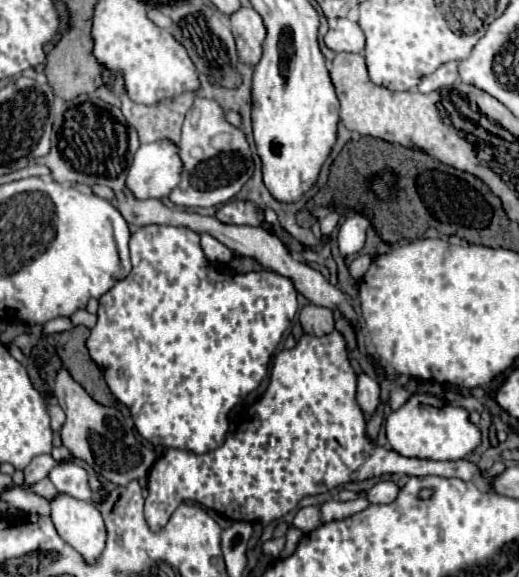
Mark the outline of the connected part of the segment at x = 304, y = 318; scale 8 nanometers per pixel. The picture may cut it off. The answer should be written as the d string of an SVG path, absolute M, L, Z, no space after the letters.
M306 305L300 311L300 325L308 335L322 337L334 331L334 317L332 317L332 311L326 307Z

